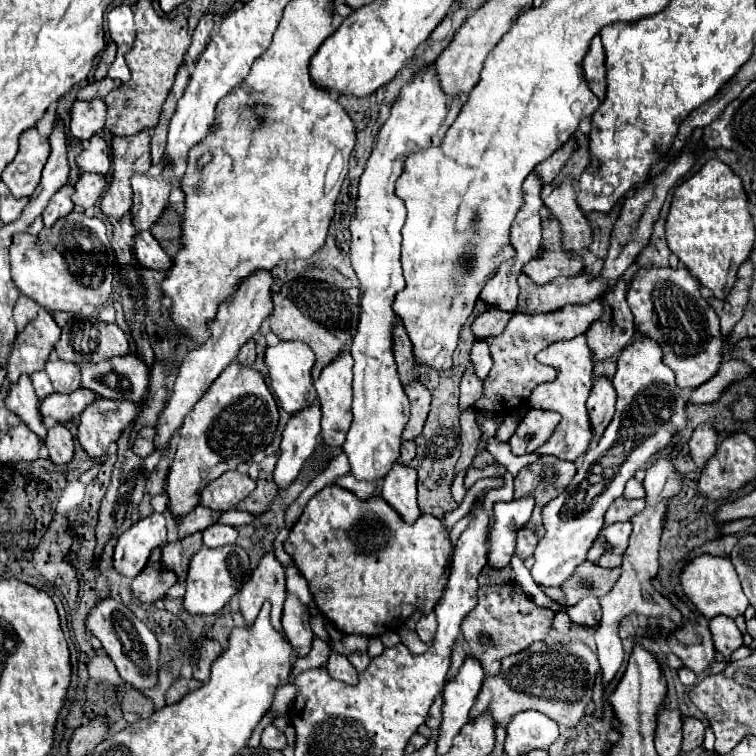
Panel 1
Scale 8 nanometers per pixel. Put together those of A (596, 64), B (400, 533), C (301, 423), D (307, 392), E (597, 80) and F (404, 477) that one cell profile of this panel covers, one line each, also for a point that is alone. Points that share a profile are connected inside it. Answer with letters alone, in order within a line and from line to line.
A E
B
C
D
F

